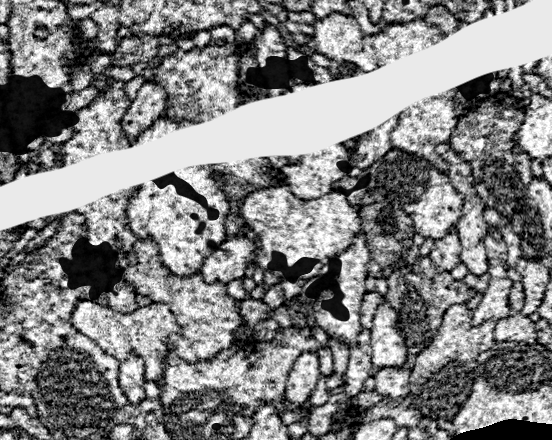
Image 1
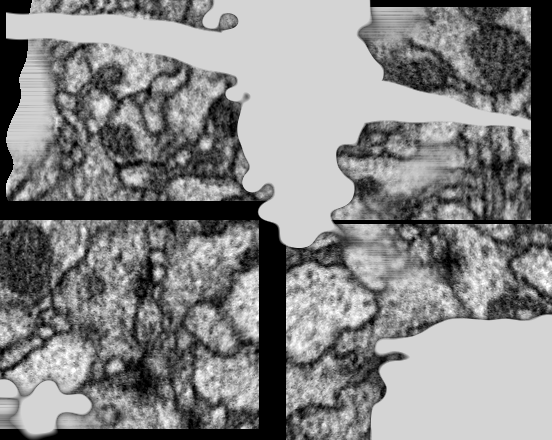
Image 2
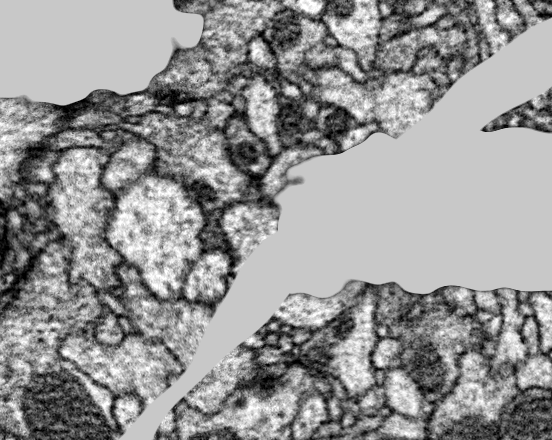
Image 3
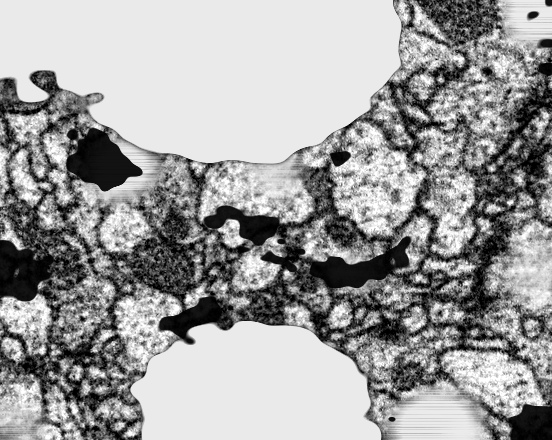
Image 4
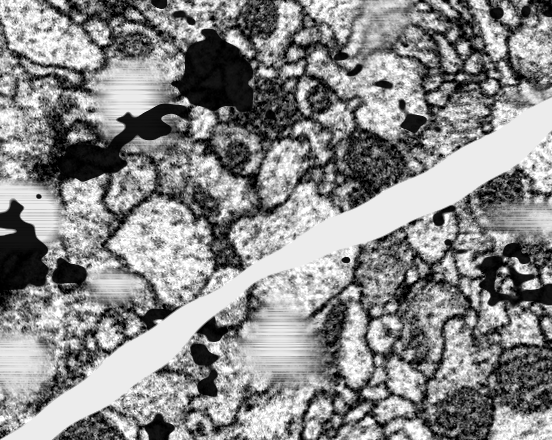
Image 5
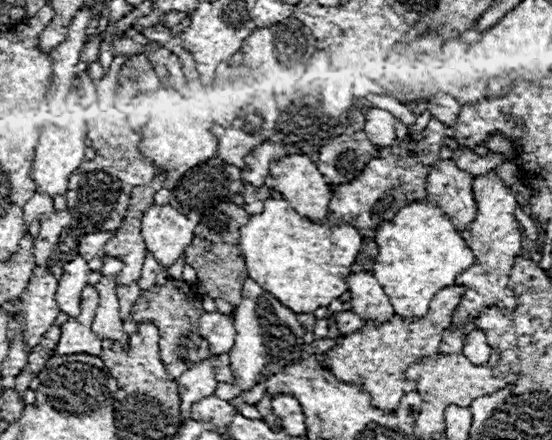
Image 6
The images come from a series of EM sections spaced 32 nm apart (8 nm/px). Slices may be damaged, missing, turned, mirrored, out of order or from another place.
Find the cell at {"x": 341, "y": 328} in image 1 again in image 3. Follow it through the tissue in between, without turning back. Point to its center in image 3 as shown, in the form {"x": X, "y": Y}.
{"x": 339, "y": 351}

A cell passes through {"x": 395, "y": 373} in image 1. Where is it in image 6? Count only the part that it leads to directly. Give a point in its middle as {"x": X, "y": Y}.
{"x": 219, "y": 413}

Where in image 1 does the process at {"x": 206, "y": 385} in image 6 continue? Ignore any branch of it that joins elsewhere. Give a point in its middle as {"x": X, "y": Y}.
{"x": 388, "y": 350}

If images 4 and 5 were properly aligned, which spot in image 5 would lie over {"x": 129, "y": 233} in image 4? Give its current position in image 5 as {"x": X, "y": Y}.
{"x": 427, "y": 225}

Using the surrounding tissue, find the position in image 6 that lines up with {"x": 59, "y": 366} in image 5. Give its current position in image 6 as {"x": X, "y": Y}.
{"x": 529, "y": 374}

